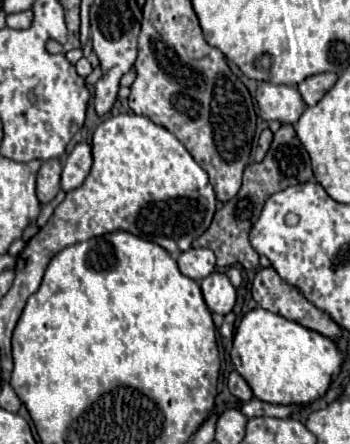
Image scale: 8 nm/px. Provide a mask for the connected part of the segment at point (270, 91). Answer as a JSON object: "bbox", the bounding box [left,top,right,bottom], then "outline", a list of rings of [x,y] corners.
{"bbox":[256,81,306,125],"outline":[[[268,81],[258,83],[256,101],[258,101],[260,117],[264,121],[280,121],[290,125],[294,125],[300,119],[306,107],[296,87],[274,85]]]}

